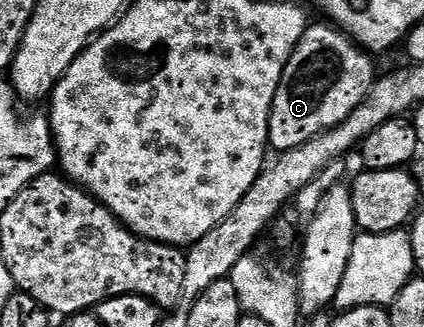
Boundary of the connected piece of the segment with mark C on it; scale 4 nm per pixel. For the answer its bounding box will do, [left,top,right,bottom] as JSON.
[270,23,375,153]

